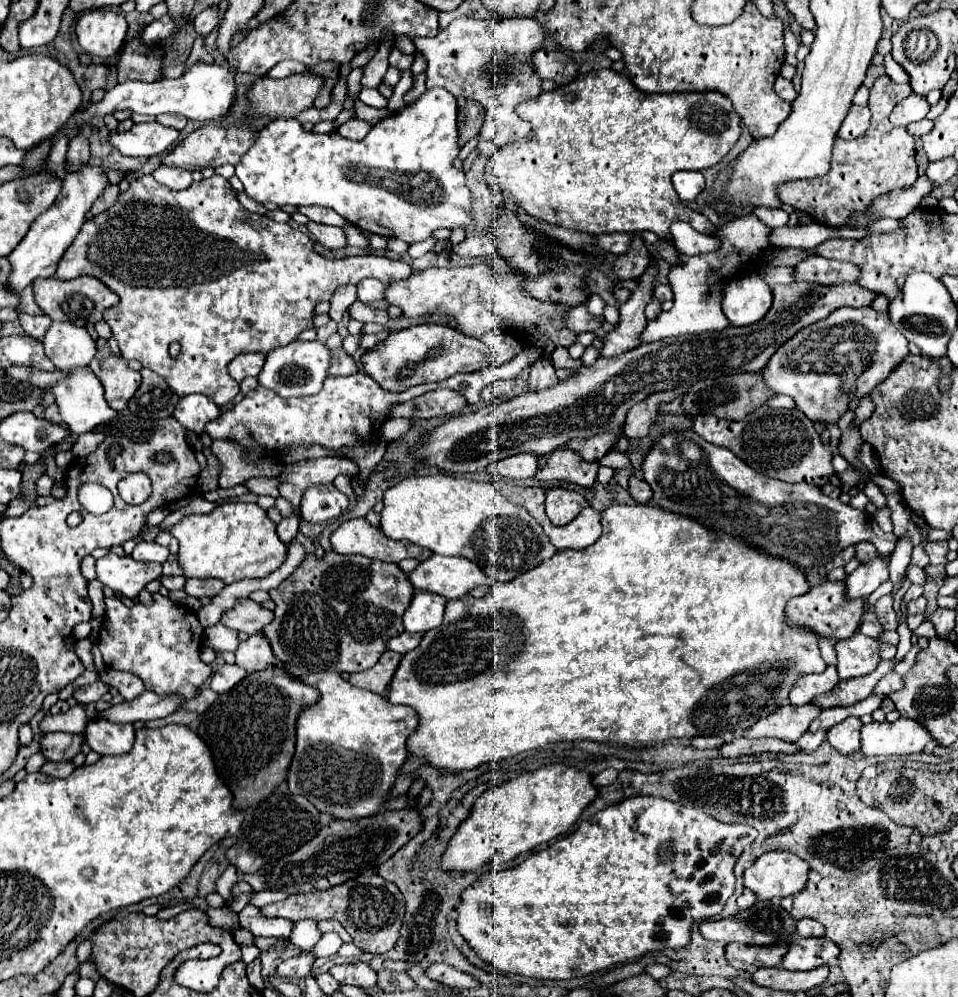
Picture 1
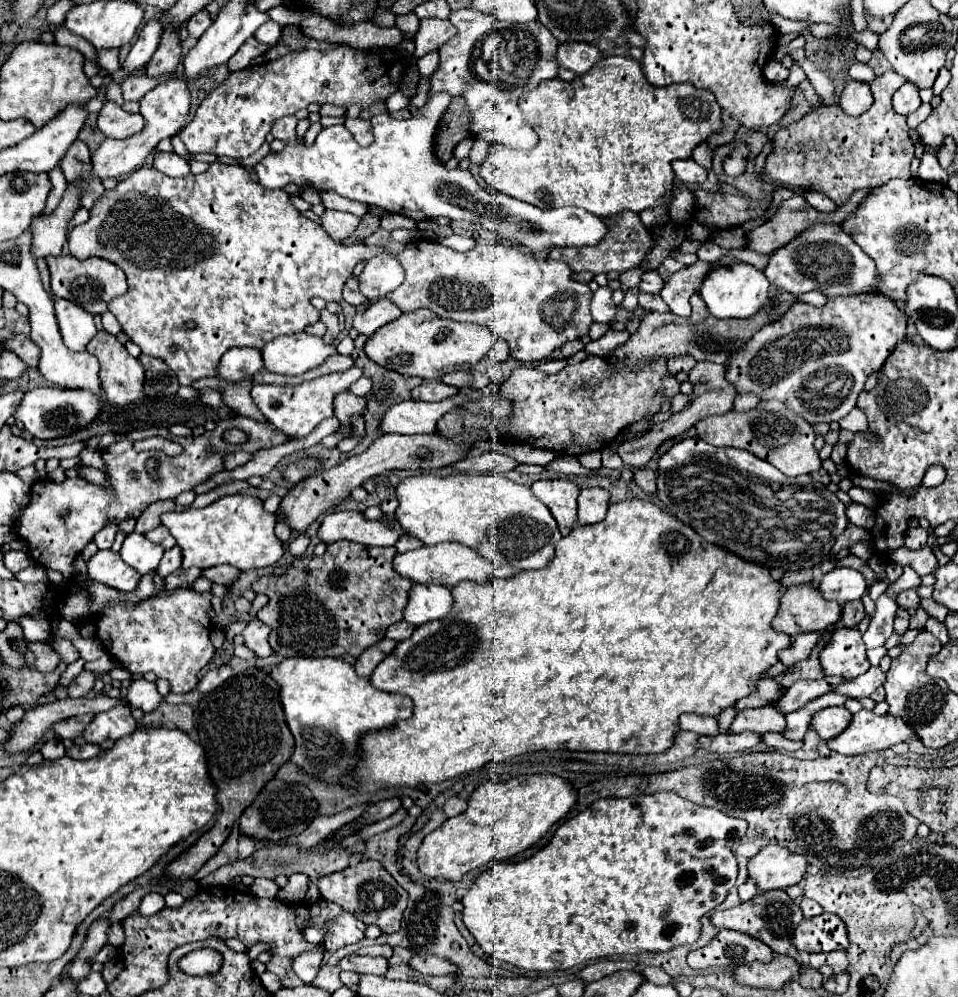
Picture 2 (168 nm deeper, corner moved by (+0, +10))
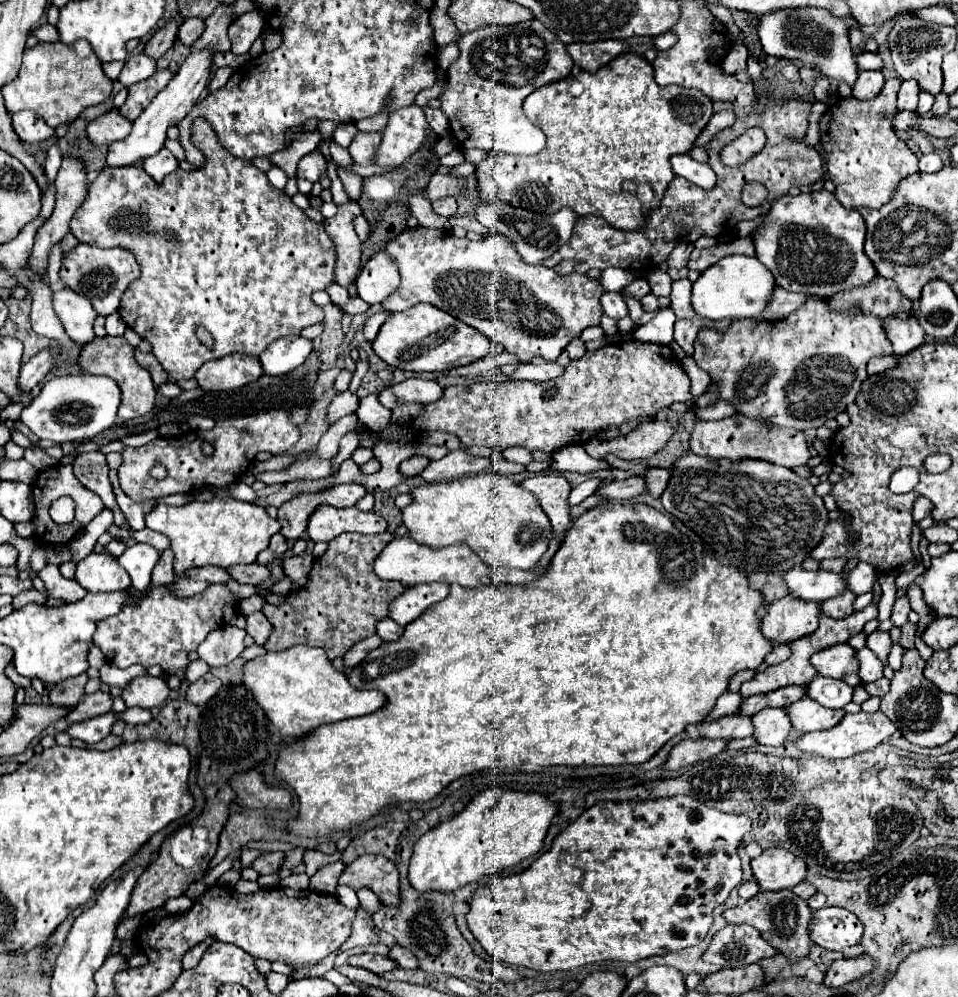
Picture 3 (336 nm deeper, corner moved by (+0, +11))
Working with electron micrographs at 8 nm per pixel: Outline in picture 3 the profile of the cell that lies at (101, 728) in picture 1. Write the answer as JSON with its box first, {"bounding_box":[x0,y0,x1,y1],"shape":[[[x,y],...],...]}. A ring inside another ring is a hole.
{"bounding_box":[67,713,117,745],"shape":[[[105,713],[105,715],[93,717],[93,719],[87,719],[87,721],[81,721],[81,723],[71,723],[67,733],[73,739],[81,739],[81,741],[93,745],[93,743],[105,739],[111,733],[111,727],[113,727],[115,721],[117,721],[115,713]]]}

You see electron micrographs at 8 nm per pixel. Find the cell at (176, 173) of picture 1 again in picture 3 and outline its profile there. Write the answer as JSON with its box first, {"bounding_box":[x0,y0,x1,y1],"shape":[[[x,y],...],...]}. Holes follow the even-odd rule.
{"bounding_box":[143,147,179,181],"shape":[[[161,147],[161,151],[157,155],[151,155],[149,159],[143,159],[143,169],[157,181],[161,181],[165,175],[173,173],[177,167],[179,167],[179,163],[167,147]]]}

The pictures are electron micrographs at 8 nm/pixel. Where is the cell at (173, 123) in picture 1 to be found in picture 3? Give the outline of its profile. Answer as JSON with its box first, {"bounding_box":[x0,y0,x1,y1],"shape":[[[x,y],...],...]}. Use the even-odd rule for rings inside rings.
{"bounding_box":[107,51,213,167],"shape":[[[195,51],[189,55],[189,59],[183,63],[183,67],[173,75],[169,85],[151,101],[151,105],[133,121],[131,133],[123,141],[115,141],[109,145],[109,155],[107,163],[111,167],[125,167],[125,165],[135,165],[137,161],[143,161],[145,157],[155,155],[165,139],[167,139],[167,129],[171,125],[177,125],[197,103],[201,91],[207,87],[207,79],[213,67],[213,53],[211,51]]]}

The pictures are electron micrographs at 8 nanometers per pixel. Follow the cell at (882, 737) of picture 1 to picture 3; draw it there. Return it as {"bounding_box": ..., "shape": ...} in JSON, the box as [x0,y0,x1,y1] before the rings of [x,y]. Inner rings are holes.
{"bounding_box":[795,713,897,759],"shape":[[[857,713],[857,715],[845,715],[835,727],[827,729],[827,731],[819,731],[819,733],[803,733],[797,741],[795,747],[803,753],[815,755],[815,757],[825,757],[825,759],[845,759],[845,757],[853,757],[855,753],[863,753],[863,751],[871,751],[875,745],[887,741],[893,733],[897,731],[897,727],[881,713]]]}

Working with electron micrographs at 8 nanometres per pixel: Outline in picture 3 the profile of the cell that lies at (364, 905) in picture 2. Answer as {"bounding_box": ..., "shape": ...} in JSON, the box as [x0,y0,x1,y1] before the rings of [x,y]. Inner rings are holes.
{"bounding_box":[339,855,399,905],"shape":[[[361,855],[357,861],[347,865],[339,883],[353,889],[367,885],[381,903],[397,905],[399,903],[399,871],[383,855]]]}

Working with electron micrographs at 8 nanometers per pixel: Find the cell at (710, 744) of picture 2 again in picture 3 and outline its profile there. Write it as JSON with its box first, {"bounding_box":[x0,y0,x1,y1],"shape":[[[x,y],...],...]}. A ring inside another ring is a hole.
{"bounding_box":[663,739,727,771],"shape":[[[683,739],[669,751],[669,757],[663,767],[667,771],[679,771],[681,767],[715,757],[719,751],[725,749],[725,745],[727,745],[725,739],[697,739],[697,741]]]}

